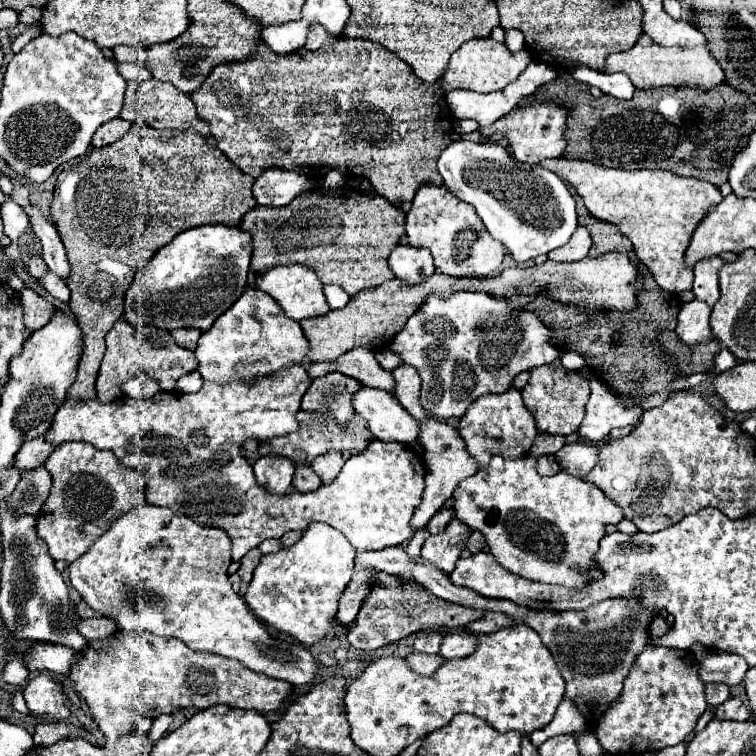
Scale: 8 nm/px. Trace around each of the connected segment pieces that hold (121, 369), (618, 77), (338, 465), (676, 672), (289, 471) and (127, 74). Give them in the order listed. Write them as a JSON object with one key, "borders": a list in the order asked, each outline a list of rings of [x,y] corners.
{"borders":[[[[118,319],[116,325],[112,327],[112,331],[108,331],[106,335],[106,353],[102,359],[102,367],[98,373],[98,381],[96,381],[96,391],[98,391],[98,399],[102,403],[110,403],[114,399],[120,398],[123,394],[120,385],[128,379],[142,373],[148,373],[150,377],[154,377],[160,385],[162,391],[172,391],[174,383],[180,375],[196,371],[198,369],[198,361],[194,351],[182,349],[178,347],[172,337],[168,335],[168,331],[164,329],[148,329],[148,335],[140,335],[140,331],[130,325],[124,319]]],[[[576,67],[576,69],[570,69],[568,71],[574,79],[578,81],[584,81],[592,87],[598,87],[602,93],[606,95],[612,95],[616,99],[632,99],[634,95],[634,85],[632,81],[628,79],[628,75],[624,73],[600,73],[600,71],[592,71],[588,67]]],[[[326,453],[324,457],[318,457],[318,461],[312,463],[312,469],[322,479],[322,485],[330,485],[336,479],[348,457],[350,453]]],[[[650,643],[636,657],[624,681],[622,695],[598,721],[594,733],[610,755],[660,751],[684,741],[706,707],[704,683],[698,677],[698,659],[694,653]]],[[[268,455],[268,457],[260,457],[252,469],[256,475],[256,483],[260,487],[264,487],[268,493],[282,495],[290,487],[296,465],[292,465],[292,461],[284,461],[284,457]]],[[[116,61],[116,69],[126,81],[148,81],[152,77],[152,73],[142,63],[118,63]]]]}

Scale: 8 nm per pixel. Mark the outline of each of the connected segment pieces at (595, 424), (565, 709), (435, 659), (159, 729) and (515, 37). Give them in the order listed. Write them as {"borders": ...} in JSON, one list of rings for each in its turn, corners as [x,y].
{"borders":[[[[586,367],[580,369],[580,375],[588,377],[592,387],[592,395],[586,405],[586,417],[578,429],[582,439],[591,442],[602,441],[605,435],[609,434],[609,429],[638,423],[642,409],[624,409],[604,383],[590,377],[590,371]]],[[[564,699],[560,705],[558,705],[558,711],[556,711],[556,717],[552,719],[552,723],[536,733],[530,735],[530,741],[534,745],[542,745],[548,737],[552,735],[558,735],[558,733],[574,733],[574,731],[584,731],[588,725],[584,721],[584,717],[578,713],[576,707],[572,707],[568,703],[568,699]]],[[[410,653],[408,657],[406,657],[406,663],[408,663],[408,667],[414,671],[414,673],[418,673],[418,675],[426,675],[426,677],[430,677],[442,663],[444,663],[446,659],[442,657],[442,655],[426,655],[426,653]]],[[[160,715],[160,717],[154,719],[154,725],[152,725],[150,733],[148,733],[148,737],[152,739],[152,743],[156,743],[158,739],[162,739],[166,735],[170,723],[172,723],[172,715]]],[[[508,29],[506,31],[506,41],[504,41],[512,51],[522,51],[524,47],[526,47],[526,43],[524,43],[524,35],[520,33],[520,31],[516,31],[516,29]]]]}

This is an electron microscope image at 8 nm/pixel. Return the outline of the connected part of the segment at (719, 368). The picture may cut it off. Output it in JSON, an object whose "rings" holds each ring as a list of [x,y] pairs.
{"rings":[[[722,349],[718,355],[716,355],[716,365],[714,365],[714,371],[712,373],[722,373],[722,371],[726,371],[726,369],[732,369],[738,361],[736,361],[736,357],[732,357],[732,353],[728,351],[728,349]]]}

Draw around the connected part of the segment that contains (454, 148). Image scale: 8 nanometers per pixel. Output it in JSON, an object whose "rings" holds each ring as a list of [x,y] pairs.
{"rings":[[[454,141],[442,151],[438,171],[448,191],[474,205],[488,233],[504,243],[518,263],[566,245],[578,227],[576,201],[562,179],[540,165],[524,165],[512,159],[500,145]]]}

